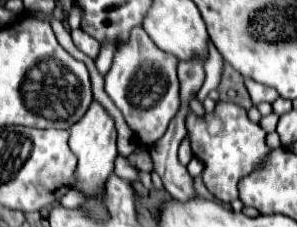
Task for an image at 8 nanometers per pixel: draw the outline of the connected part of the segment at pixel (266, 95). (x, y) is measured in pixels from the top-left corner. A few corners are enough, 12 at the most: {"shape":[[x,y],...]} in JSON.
{"shape":[[245,78],[245,86],[255,106],[273,104],[279,98],[277,90]]}

